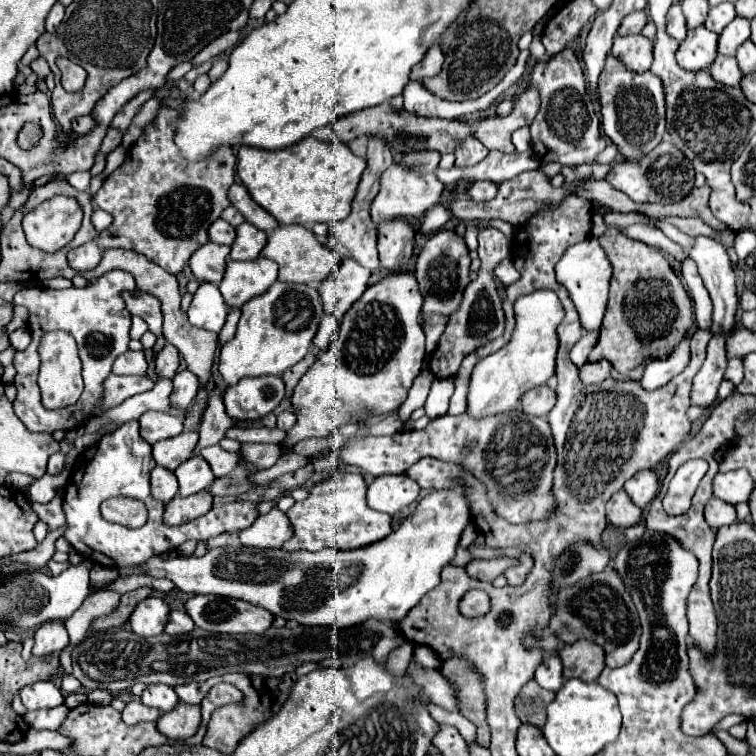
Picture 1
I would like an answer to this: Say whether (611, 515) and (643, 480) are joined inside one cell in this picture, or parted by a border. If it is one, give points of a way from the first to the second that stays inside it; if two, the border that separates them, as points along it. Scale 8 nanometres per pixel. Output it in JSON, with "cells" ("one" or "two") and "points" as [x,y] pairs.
{"cells":"two","points":[[623,488],[630,496],[630,499],[644,511]]}

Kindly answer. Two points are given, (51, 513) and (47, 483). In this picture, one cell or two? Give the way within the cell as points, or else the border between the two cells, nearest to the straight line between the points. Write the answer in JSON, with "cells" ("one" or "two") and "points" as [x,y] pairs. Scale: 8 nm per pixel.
{"cells":"two","points":[[27,490],[30,494],[30,497],[35,502],[41,503],[42,505],[49,504],[57,493]]}

